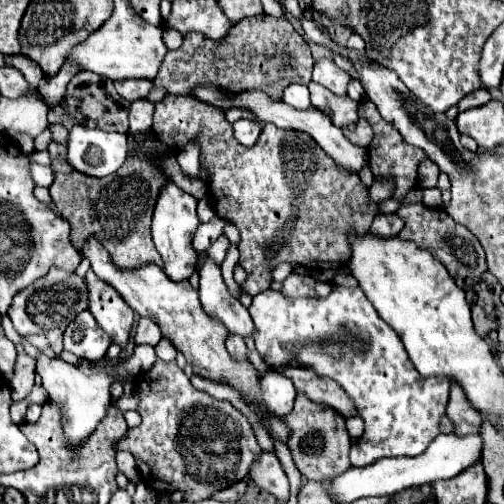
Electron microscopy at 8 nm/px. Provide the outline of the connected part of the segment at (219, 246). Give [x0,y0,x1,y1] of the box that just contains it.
[209,235,229,265]

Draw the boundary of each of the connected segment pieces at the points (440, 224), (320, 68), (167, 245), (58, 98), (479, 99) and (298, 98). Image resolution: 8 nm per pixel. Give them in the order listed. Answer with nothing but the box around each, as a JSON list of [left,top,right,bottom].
[[397,205,487,279],[313,59,351,95],[153,181,199,281],[37,65,81,109],[457,89,491,113],[283,85,311,109]]

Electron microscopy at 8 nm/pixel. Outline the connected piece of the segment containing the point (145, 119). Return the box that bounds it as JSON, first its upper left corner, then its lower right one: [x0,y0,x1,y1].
[129,99,155,131]

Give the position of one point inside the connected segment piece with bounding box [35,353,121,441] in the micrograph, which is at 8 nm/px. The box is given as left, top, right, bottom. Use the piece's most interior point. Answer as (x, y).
(83, 399)

